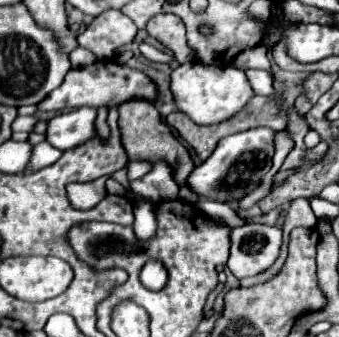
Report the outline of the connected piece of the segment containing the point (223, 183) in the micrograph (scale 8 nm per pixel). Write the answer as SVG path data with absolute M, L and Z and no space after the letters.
M254 127L228 135L220 139L214 153L188 175L186 185L200 199L240 201L242 197L252 193L260 185L262 177L270 171L272 155L274 155L274 131L268 127Z

